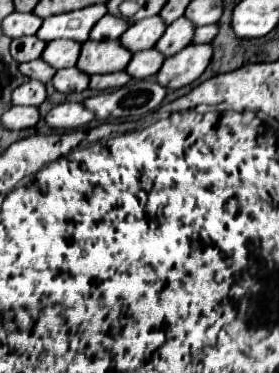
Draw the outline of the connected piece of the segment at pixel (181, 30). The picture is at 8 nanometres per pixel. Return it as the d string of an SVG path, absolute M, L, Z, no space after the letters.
M181 16L173 24L167 26L165 34L159 38L159 42L155 44L155 48L163 56L173 56L173 54L177 54L179 50L183 50L185 46L191 44L193 32L195 32L195 26L185 16Z

